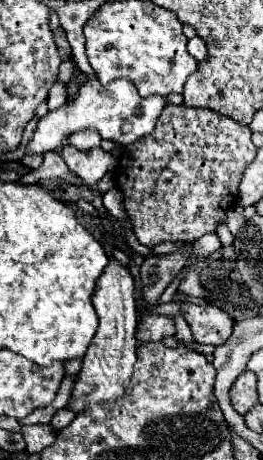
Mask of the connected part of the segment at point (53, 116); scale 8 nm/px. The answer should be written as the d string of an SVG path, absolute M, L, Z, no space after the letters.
M98 80L84 82L74 100L68 100L58 110L40 118L38 128L32 136L32 142L26 150L26 154L44 154L48 150L56 150L66 142L68 134L72 134L76 130L84 130L84 128L96 128L104 140L112 140L112 142L124 144L124 146L132 144L138 138L152 132L152 128L166 104L168 102L164 96L140 98L128 80L114 80L108 86L102 86Z

